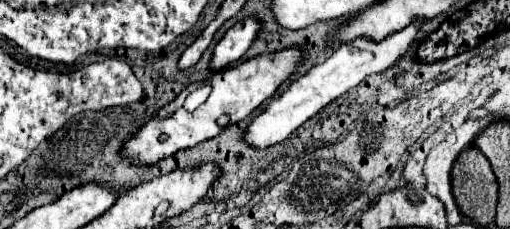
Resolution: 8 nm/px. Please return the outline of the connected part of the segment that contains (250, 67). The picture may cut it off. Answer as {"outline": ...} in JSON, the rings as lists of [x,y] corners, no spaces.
{"outline":[[[289,47],[287,51],[275,51],[275,55],[261,55],[261,59],[247,59],[247,61],[239,63],[237,67],[227,67],[227,69],[213,73],[207,79],[213,89],[211,89],[207,101],[203,105],[199,105],[193,113],[185,111],[185,107],[183,107],[185,97],[195,89],[195,85],[189,85],[171,103],[167,103],[149,123],[145,123],[137,135],[127,139],[127,143],[123,147],[123,155],[133,157],[135,161],[143,161],[143,163],[155,163],[167,155],[173,155],[179,149],[193,147],[205,139],[219,135],[219,129],[225,129],[225,125],[219,123],[219,119],[223,115],[227,119],[227,125],[233,125],[233,123],[239,123],[241,119],[245,119],[253,109],[259,107],[259,103],[269,99],[277,91],[277,87],[297,71],[297,67],[303,63],[303,57],[305,57],[303,49]]]}

